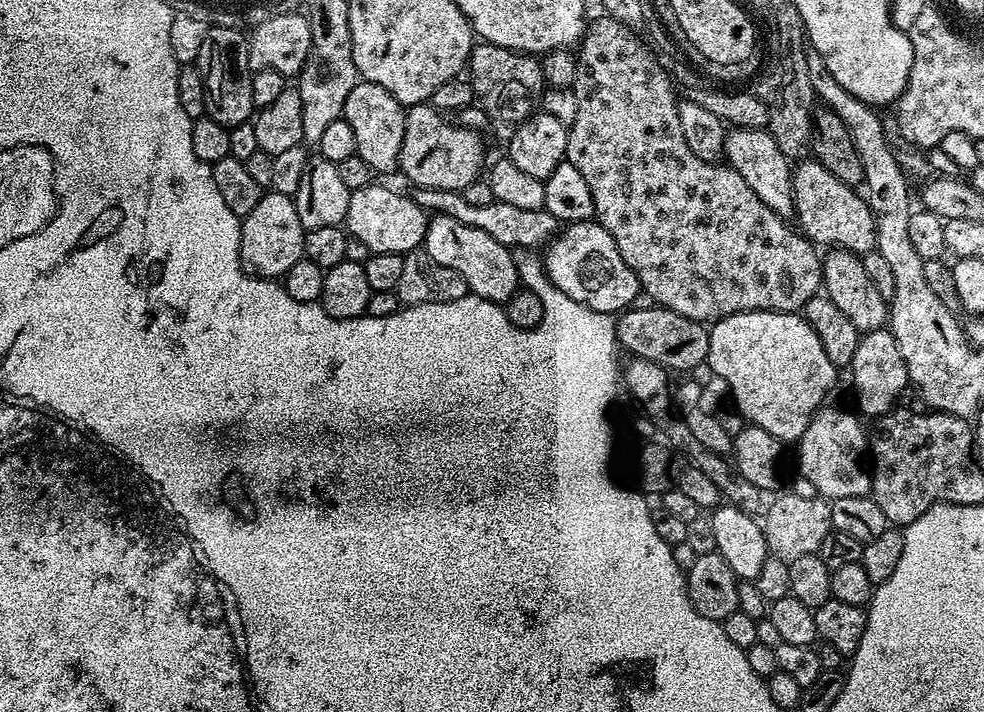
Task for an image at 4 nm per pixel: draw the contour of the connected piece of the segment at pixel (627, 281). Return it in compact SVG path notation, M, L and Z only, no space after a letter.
M595 219L561 227L543 252L544 272L551 287L594 314L619 314L631 308L634 296L642 291L634 270L618 254L614 238Z

